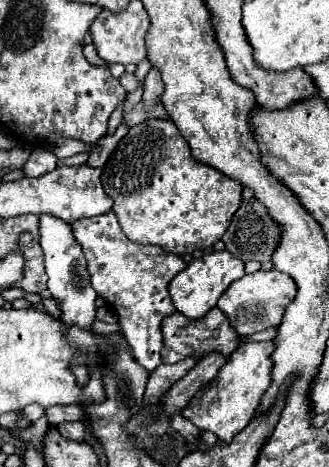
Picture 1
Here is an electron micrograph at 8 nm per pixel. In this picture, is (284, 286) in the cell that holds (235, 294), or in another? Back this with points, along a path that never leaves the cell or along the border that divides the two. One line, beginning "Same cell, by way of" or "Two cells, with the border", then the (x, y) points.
Same cell, by way of (235, 298), (245, 297)

